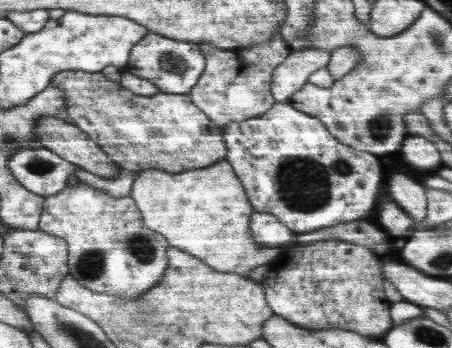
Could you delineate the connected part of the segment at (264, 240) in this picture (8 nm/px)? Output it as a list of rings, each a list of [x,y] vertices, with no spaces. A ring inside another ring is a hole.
[[[254,212],[250,220],[250,234],[259,247],[281,248],[292,240],[295,232],[274,214]]]

